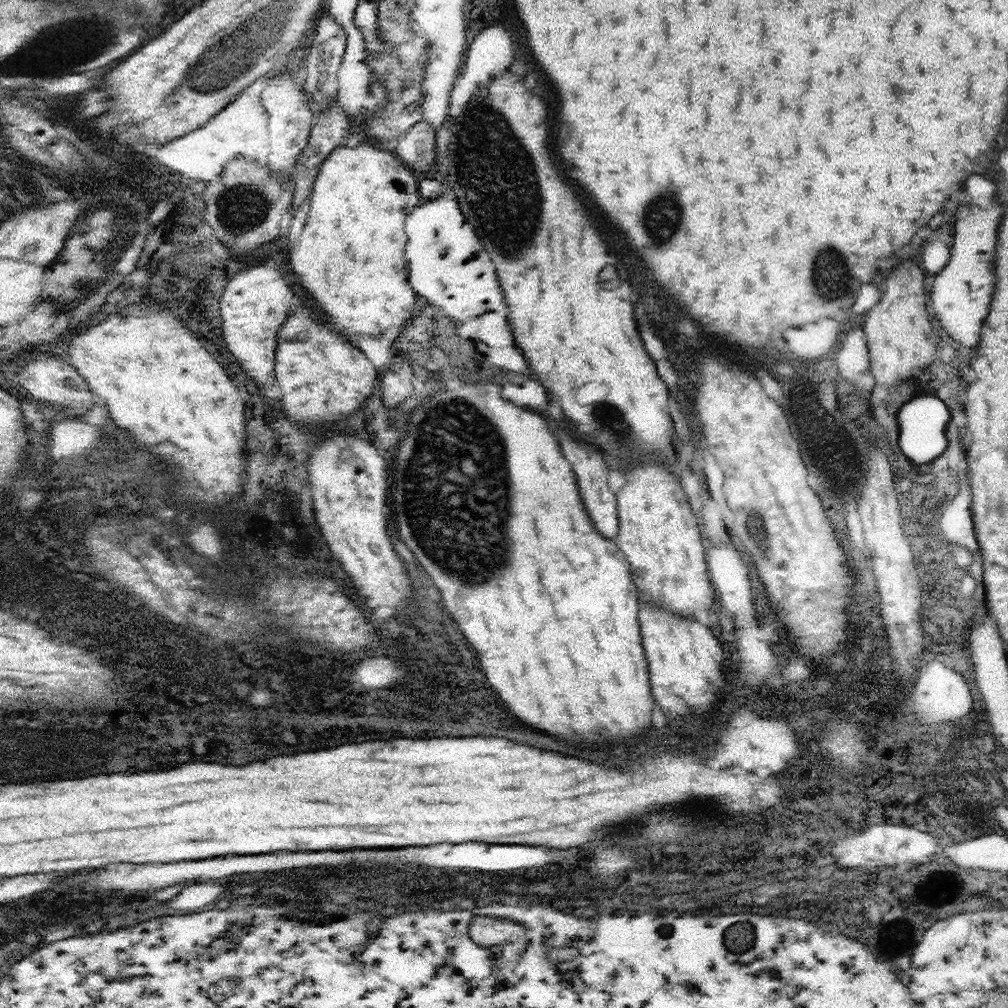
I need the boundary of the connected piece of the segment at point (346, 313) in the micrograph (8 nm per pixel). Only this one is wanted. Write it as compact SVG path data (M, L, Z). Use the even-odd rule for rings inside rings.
M341 144L321 162L309 198L311 208L307 222L297 244L291 248L291 268L311 296L313 306L317 310L327 310L319 316L337 326L343 338L353 342L357 334L377 336L391 326L403 324L411 316L415 298L413 290L407 288L407 258L403 258L407 234L403 232L403 220L407 220L419 198L419 182L415 182L413 170L393 152L379 150L371 144Z

